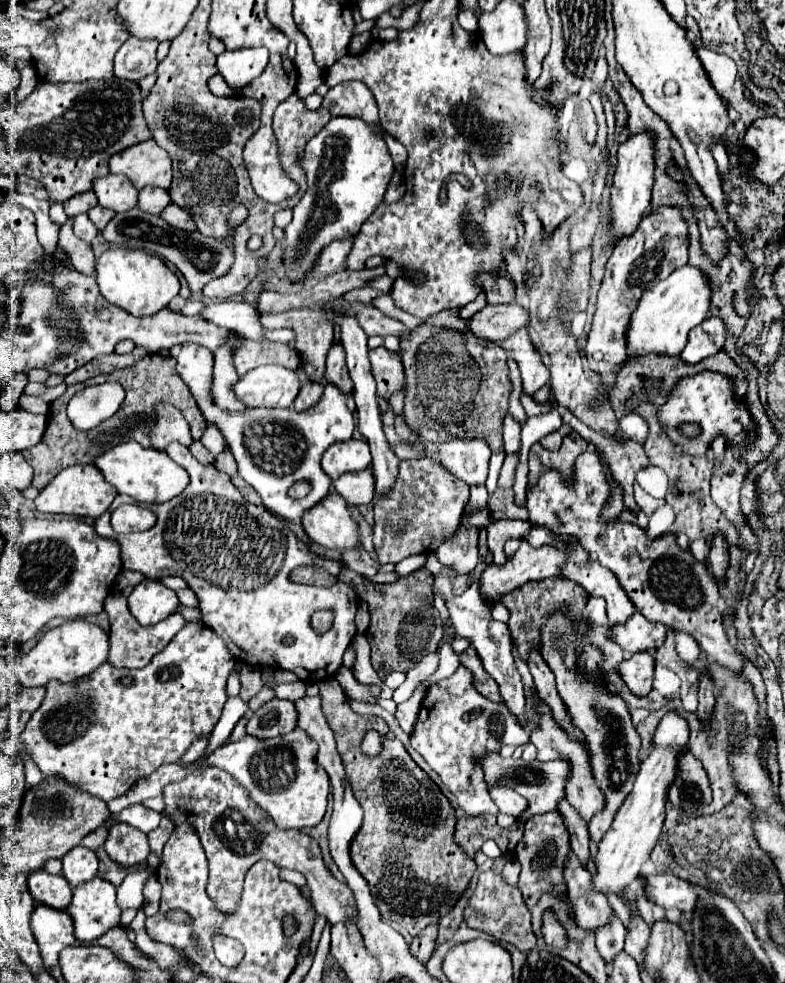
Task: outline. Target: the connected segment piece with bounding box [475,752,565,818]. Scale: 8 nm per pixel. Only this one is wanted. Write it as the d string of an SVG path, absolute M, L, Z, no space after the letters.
M487 752L483 756L477 758L477 762L483 770L485 776L485 784L487 788L493 784L503 784L513 788L517 794L521 794L523 798L527 798L529 802L529 814L525 814L527 818L533 814L543 814L543 812L553 812L557 808L557 802L561 798L565 798L565 762L557 760L557 762L525 762L525 760L515 760L515 758L503 758L499 752Z

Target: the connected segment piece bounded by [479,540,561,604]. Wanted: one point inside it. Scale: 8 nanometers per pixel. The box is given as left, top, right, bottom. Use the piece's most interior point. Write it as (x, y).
(527, 564)

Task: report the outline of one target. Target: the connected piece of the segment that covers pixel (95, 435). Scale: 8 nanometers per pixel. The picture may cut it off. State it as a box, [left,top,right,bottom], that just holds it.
[23,354,207,490]

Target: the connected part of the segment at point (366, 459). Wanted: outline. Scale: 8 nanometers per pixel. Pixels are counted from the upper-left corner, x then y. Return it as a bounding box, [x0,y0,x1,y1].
[321,438,371,480]

